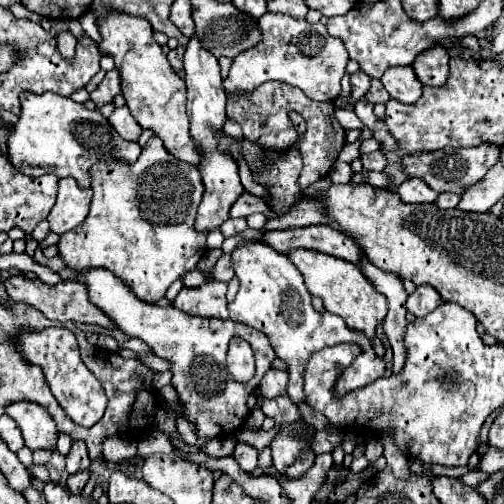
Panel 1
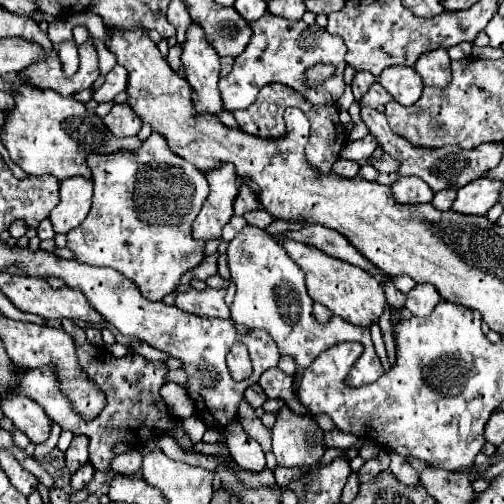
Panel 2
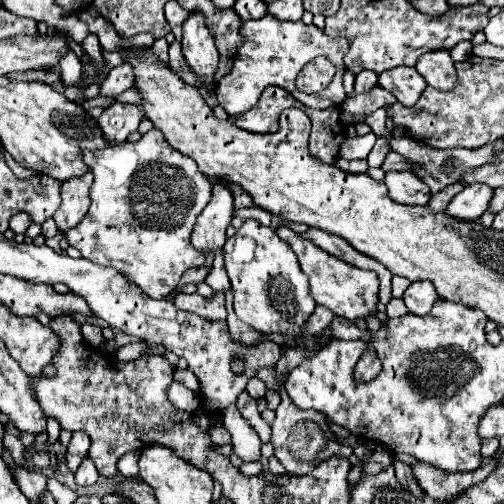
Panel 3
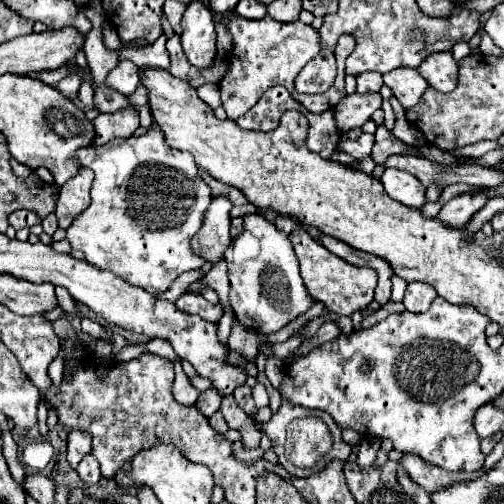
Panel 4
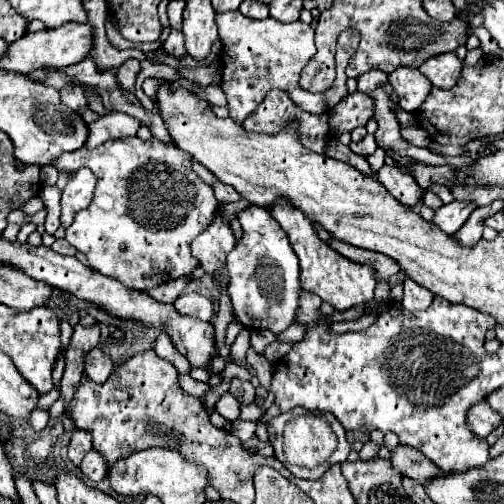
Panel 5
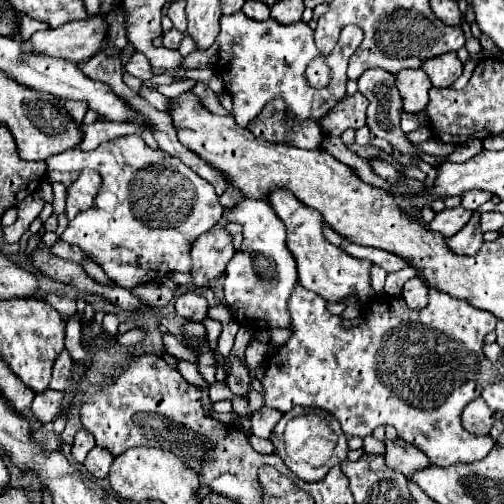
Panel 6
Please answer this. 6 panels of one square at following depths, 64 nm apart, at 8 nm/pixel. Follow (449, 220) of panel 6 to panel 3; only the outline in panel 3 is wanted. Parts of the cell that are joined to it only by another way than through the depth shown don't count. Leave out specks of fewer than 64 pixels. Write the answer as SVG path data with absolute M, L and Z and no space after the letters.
M470 184L466 186L444 210L444 214L448 214L454 220L478 220L484 210L488 208L488 202L492 198L494 190L488 188L486 184Z

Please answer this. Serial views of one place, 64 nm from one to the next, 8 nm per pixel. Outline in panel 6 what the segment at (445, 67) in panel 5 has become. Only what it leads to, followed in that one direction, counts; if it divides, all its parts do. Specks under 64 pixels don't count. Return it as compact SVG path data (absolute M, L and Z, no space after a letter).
M446 52L426 60L422 64L422 70L428 74L428 78L436 88L448 88L462 74L462 62L458 60L456 52Z

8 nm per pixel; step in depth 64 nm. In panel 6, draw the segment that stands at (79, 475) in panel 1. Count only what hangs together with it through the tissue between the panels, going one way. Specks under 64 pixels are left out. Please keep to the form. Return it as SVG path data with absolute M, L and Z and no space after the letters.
M94 446L90 452L88 452L88 456L86 456L86 460L84 460L84 466L86 466L86 470L90 472L90 474L94 474L96 478L106 478L108 476L108 472L110 472L110 464L114 462L114 456L108 452L108 450L104 450L104 448L100 448L100 446Z

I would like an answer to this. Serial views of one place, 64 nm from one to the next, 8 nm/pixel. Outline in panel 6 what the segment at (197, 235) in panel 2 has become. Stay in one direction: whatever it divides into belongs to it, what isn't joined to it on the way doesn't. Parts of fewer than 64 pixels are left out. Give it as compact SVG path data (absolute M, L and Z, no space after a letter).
M214 226L204 236L200 236L192 244L192 268L190 268L190 282L194 288L202 288L218 280L236 250L224 228Z

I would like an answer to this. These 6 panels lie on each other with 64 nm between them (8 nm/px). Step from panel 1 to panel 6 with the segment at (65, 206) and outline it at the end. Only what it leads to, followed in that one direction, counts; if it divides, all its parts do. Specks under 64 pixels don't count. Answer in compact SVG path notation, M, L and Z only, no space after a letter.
M82 170L78 180L68 188L68 198L66 198L66 216L72 220L78 212L84 212L92 208L94 198L100 190L102 178L96 170Z

